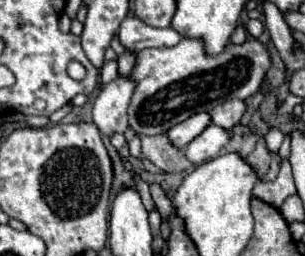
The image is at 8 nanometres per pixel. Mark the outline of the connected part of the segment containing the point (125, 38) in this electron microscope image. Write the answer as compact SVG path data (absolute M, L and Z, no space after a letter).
M127 17L121 23L117 37L119 37L119 41L125 49L135 51L135 53L141 51L141 49L147 49L147 47L173 47L183 39L171 27L157 29L157 27L145 25L137 17Z

